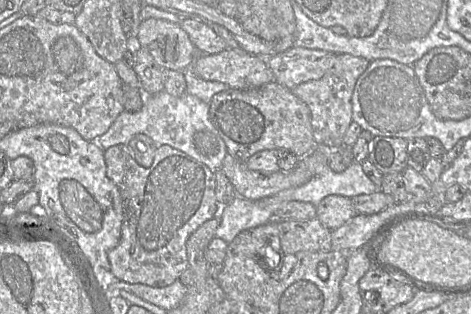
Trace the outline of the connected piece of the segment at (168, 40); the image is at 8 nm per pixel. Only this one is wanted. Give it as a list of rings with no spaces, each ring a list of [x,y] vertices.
[[[163,19],[142,20],[137,39],[160,67],[183,70],[195,59],[197,48],[180,24]]]

